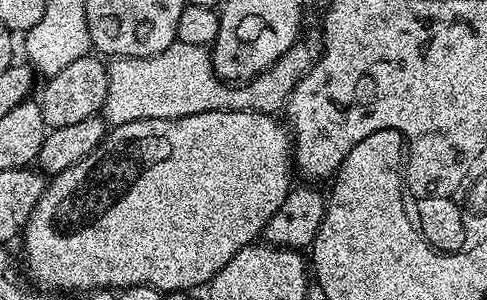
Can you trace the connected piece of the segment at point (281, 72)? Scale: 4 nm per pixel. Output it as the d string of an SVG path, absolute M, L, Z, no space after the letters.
M298 41L279 62L262 71L255 78L242 81L236 85L221 79L213 71L213 56L199 45L183 45L172 43L163 53L155 53L151 57L131 57L130 59L114 58L107 67L107 93L103 106L103 118L106 124L118 127L131 121L144 119L178 119L191 117L195 113L208 111L254 111L264 115L280 112L285 106L294 85L303 78L309 68L317 62L318 48L304 41Z

